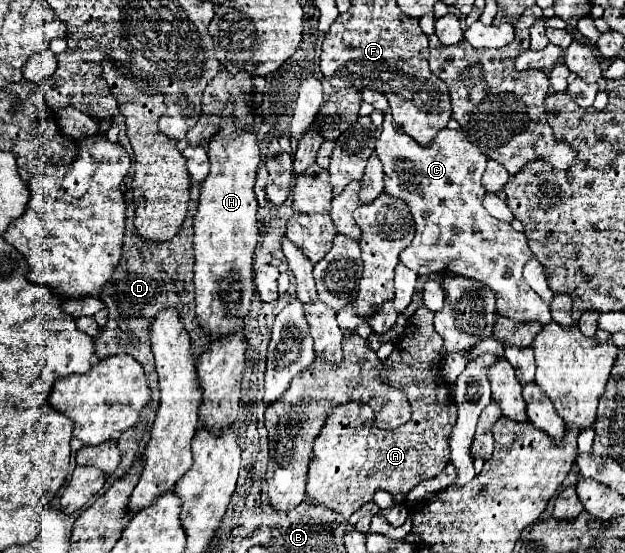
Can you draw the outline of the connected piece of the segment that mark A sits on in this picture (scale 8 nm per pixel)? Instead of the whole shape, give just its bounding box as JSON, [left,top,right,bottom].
[306,307,456,519]

